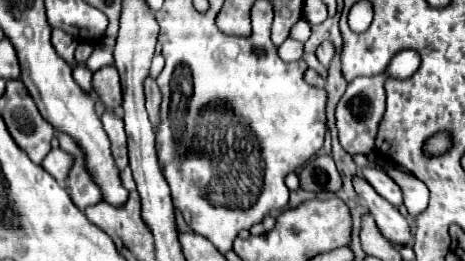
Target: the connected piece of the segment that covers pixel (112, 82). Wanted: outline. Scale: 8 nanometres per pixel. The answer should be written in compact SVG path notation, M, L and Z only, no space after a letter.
M105 66L93 74L93 90L101 96L101 102L105 102L107 108L121 114L123 94L115 66Z

